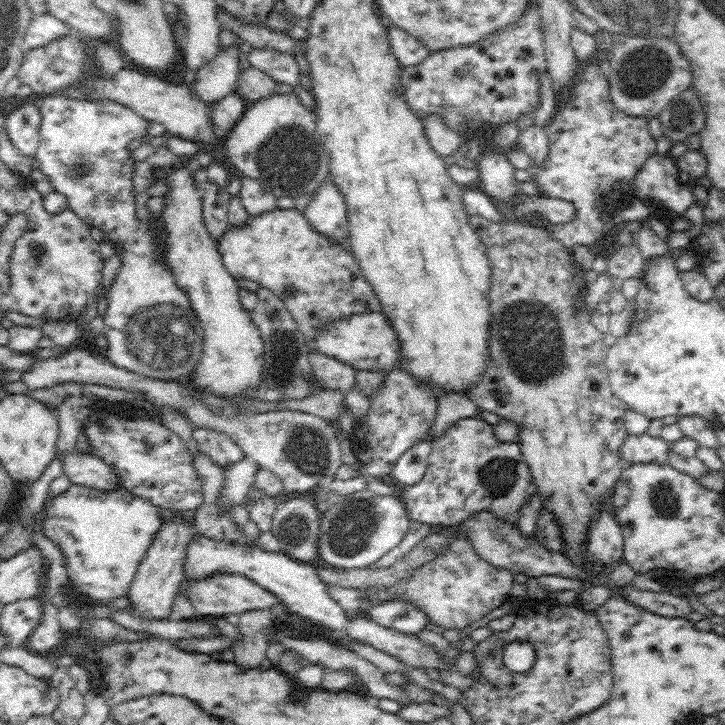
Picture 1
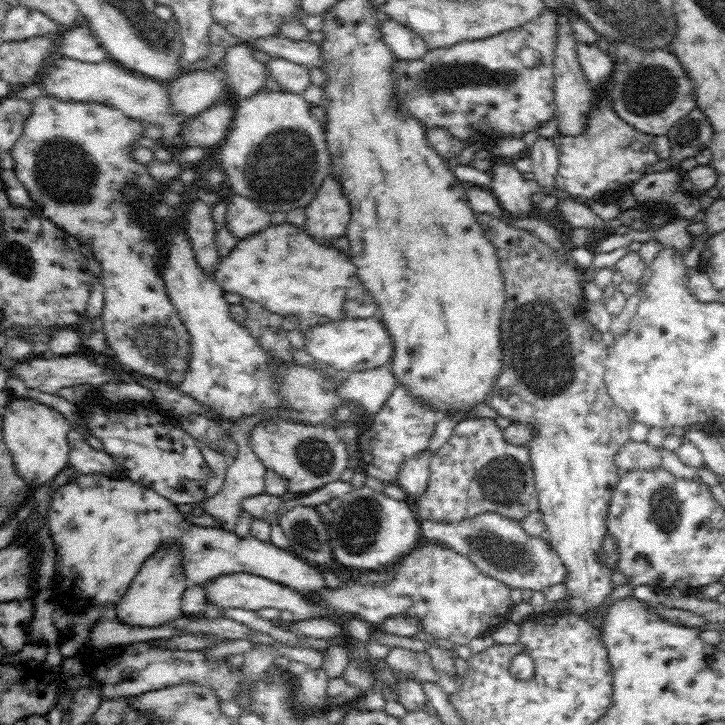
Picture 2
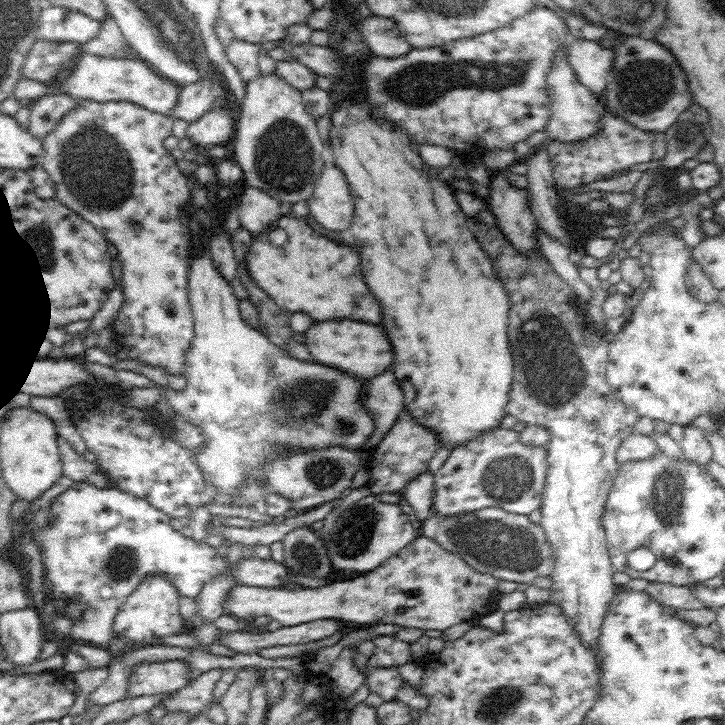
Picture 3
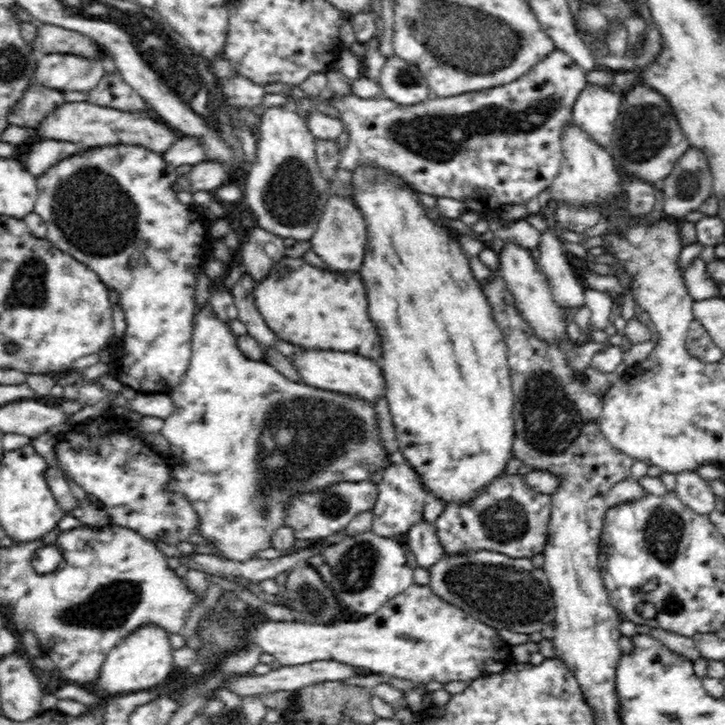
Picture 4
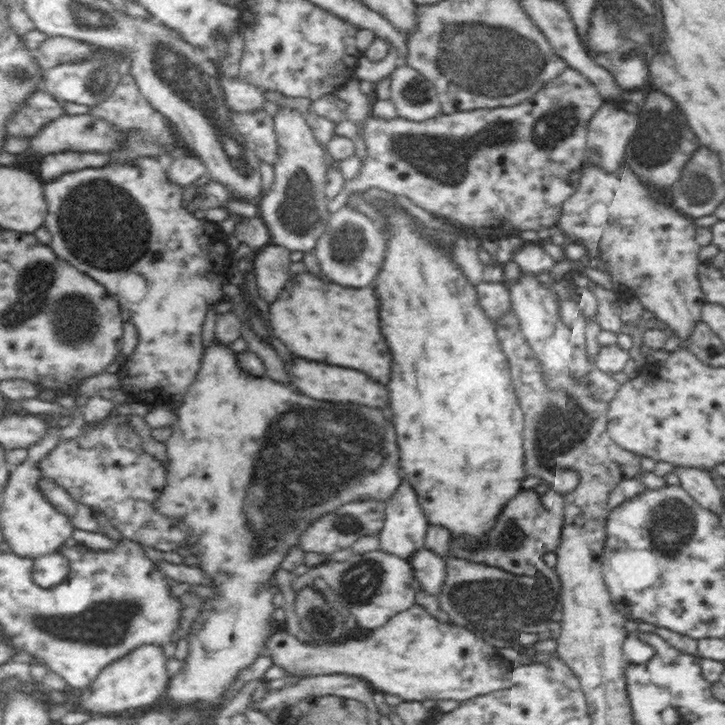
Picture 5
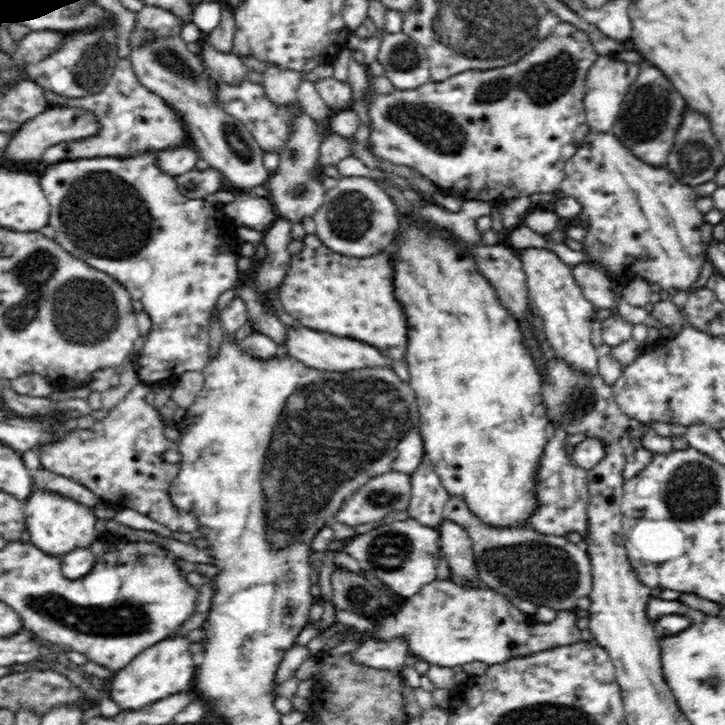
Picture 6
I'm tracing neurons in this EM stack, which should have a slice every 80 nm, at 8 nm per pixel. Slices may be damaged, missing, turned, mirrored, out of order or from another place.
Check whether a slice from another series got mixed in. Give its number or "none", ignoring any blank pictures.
none

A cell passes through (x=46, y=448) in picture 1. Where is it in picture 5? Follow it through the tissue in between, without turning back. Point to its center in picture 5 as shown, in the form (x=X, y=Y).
(x=31, y=527)

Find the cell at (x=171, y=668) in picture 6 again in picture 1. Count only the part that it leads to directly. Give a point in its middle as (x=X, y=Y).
(x=161, y=576)

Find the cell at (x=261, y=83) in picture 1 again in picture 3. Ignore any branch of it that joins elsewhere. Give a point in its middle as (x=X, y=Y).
(x=244, y=56)

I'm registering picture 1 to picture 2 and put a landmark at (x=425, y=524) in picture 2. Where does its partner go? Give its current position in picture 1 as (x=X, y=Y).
(x=422, y=524)

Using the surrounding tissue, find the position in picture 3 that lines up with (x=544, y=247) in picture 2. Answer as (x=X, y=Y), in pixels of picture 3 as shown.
(x=540, y=249)

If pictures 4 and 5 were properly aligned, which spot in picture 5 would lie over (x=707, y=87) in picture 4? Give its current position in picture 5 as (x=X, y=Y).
(x=721, y=87)

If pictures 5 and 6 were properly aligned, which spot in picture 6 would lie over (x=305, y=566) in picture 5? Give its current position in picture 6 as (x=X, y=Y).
(x=330, y=537)

